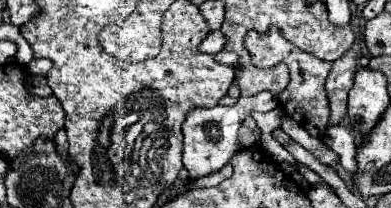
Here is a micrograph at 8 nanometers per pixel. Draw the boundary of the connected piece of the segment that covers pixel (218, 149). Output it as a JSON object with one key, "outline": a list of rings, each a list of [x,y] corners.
{"outline":[[[263,91],[253,97],[239,97],[231,107],[213,107],[213,109],[195,109],[187,115],[183,123],[183,167],[189,171],[189,179],[199,179],[219,171],[223,165],[231,161],[231,157],[243,149],[237,141],[237,129],[241,127],[243,119],[251,111],[269,111],[275,109],[277,101],[269,91]]]}

